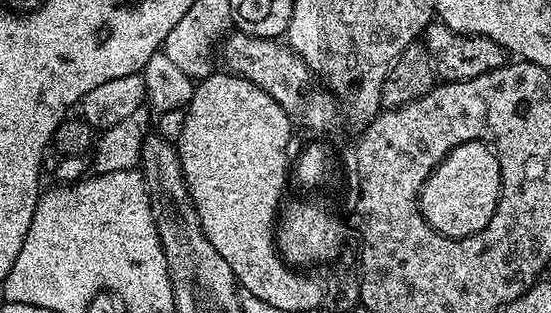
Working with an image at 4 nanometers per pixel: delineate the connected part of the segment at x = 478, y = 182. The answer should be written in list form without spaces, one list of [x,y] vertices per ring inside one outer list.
[[[466,141],[465,144],[459,144],[458,147],[451,149],[443,162],[431,172],[419,195],[419,207],[423,218],[439,234],[457,239],[471,237],[475,233],[480,233],[491,222],[493,211],[499,205],[501,189],[502,177],[498,154],[486,142]]]

